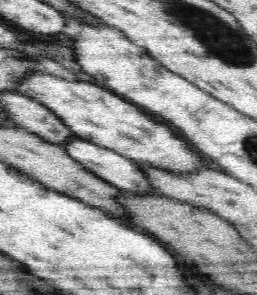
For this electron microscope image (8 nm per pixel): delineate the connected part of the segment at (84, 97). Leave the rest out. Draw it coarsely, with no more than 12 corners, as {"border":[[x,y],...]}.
{"border":[[40,71],[17,91],[73,135],[138,165],[206,167],[189,142],[85,81]]}

